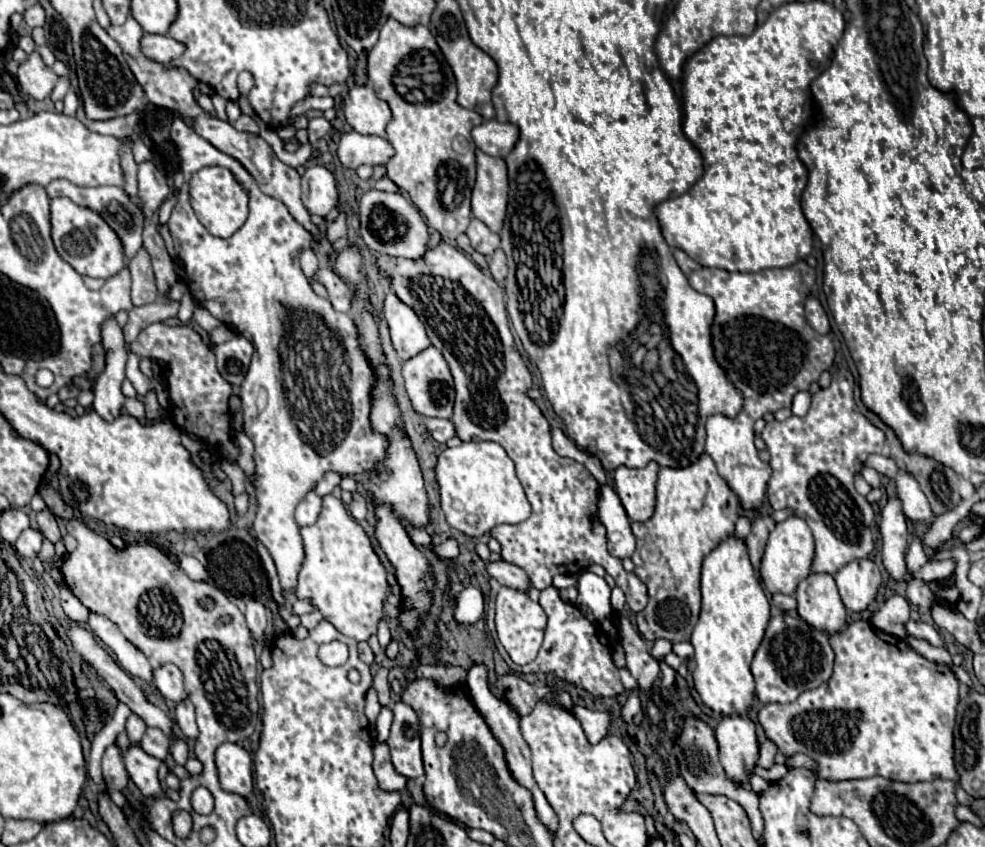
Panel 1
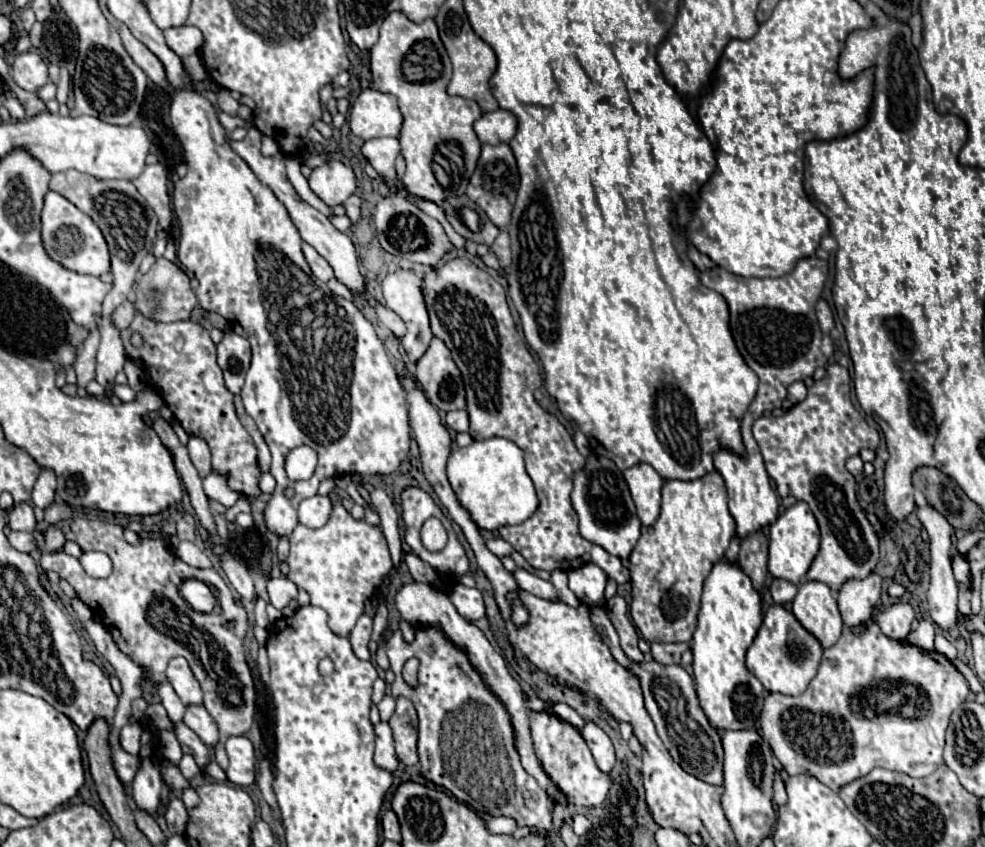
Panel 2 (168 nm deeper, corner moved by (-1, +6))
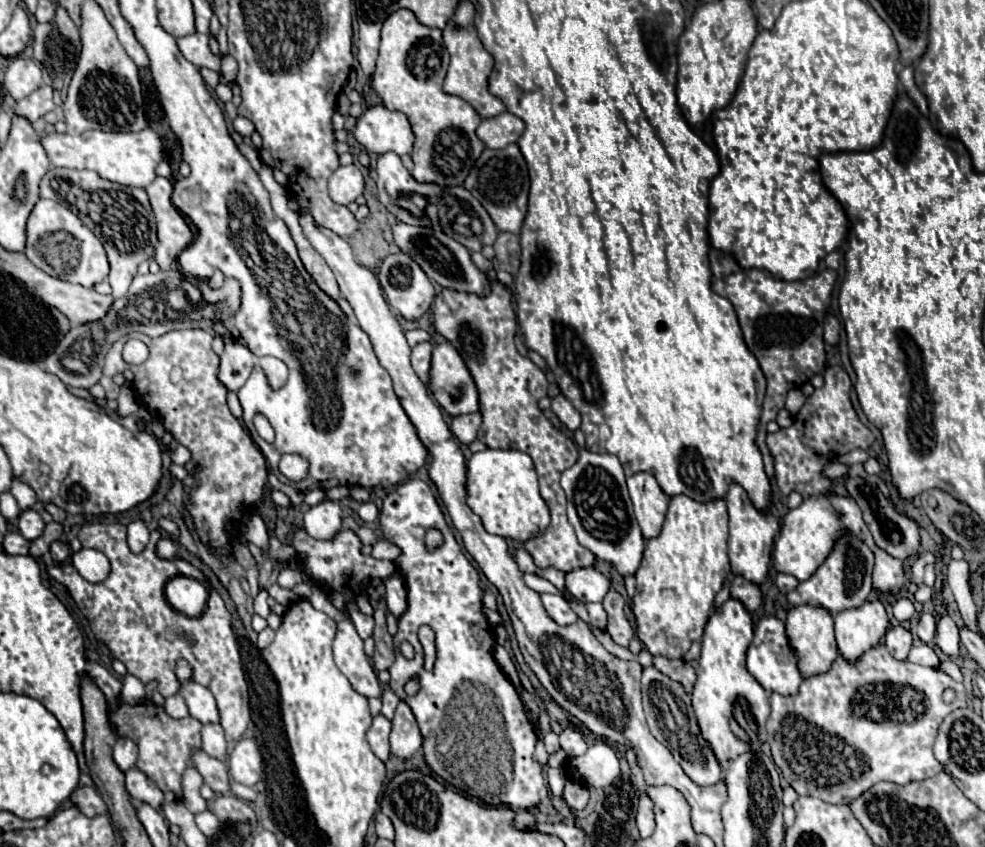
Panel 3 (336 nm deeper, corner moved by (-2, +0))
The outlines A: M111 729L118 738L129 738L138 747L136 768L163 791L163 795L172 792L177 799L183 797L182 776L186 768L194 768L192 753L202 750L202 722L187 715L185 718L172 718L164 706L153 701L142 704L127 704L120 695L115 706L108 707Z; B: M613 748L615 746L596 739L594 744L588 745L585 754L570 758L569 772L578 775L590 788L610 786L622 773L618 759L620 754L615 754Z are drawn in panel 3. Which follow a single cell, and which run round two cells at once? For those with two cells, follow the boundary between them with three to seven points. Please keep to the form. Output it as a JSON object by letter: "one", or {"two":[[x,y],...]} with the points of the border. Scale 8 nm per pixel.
{"A":"one","B":"one"}

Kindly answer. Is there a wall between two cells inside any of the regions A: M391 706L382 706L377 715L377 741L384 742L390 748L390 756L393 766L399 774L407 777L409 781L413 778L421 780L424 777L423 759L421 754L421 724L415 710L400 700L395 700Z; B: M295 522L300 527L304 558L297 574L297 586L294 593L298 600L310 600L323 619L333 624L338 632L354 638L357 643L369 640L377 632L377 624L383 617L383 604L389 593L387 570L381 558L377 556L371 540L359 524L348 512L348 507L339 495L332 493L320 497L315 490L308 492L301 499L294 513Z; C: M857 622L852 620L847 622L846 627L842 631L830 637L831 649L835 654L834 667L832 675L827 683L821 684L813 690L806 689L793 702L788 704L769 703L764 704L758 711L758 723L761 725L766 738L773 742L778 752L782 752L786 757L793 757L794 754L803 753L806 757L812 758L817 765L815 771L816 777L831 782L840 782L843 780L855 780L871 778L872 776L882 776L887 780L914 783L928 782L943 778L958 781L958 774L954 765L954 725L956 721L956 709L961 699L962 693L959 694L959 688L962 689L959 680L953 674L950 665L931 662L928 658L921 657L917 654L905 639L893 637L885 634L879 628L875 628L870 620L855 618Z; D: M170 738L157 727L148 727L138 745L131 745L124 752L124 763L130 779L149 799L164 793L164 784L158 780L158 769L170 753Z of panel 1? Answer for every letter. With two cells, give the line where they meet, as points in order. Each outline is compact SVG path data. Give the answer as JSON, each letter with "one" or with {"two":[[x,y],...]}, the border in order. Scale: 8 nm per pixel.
{"A":{"two":[[391,706],[393,715],[386,743]]},"B":{"two":[[322,497],[317,519],[310,525],[300,527]]},"C":"one","D":{"two":[[137,745],[146,753],[161,761]]}}

